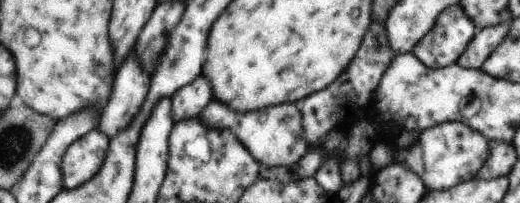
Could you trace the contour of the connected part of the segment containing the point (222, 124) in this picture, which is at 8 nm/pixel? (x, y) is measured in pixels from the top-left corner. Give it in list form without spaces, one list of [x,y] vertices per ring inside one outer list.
[[[211,100],[211,104],[203,110],[201,118],[211,128],[231,130],[233,136],[247,148],[251,156],[266,167],[290,168],[299,162],[307,152],[311,152],[315,148],[315,145],[309,145],[304,137],[302,114],[295,104],[283,104],[283,106],[259,110],[259,112],[235,114],[221,102]]]

